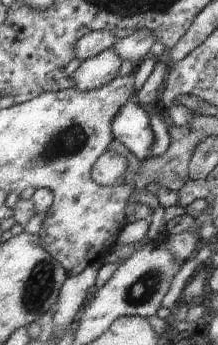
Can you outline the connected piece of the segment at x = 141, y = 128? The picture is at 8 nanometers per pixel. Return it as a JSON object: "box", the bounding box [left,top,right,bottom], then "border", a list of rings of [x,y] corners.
{"box":[113,97,155,161],"border":[[[134,97],[128,100],[113,121],[113,139],[122,143],[139,161],[154,156],[155,137],[149,114]]]}

